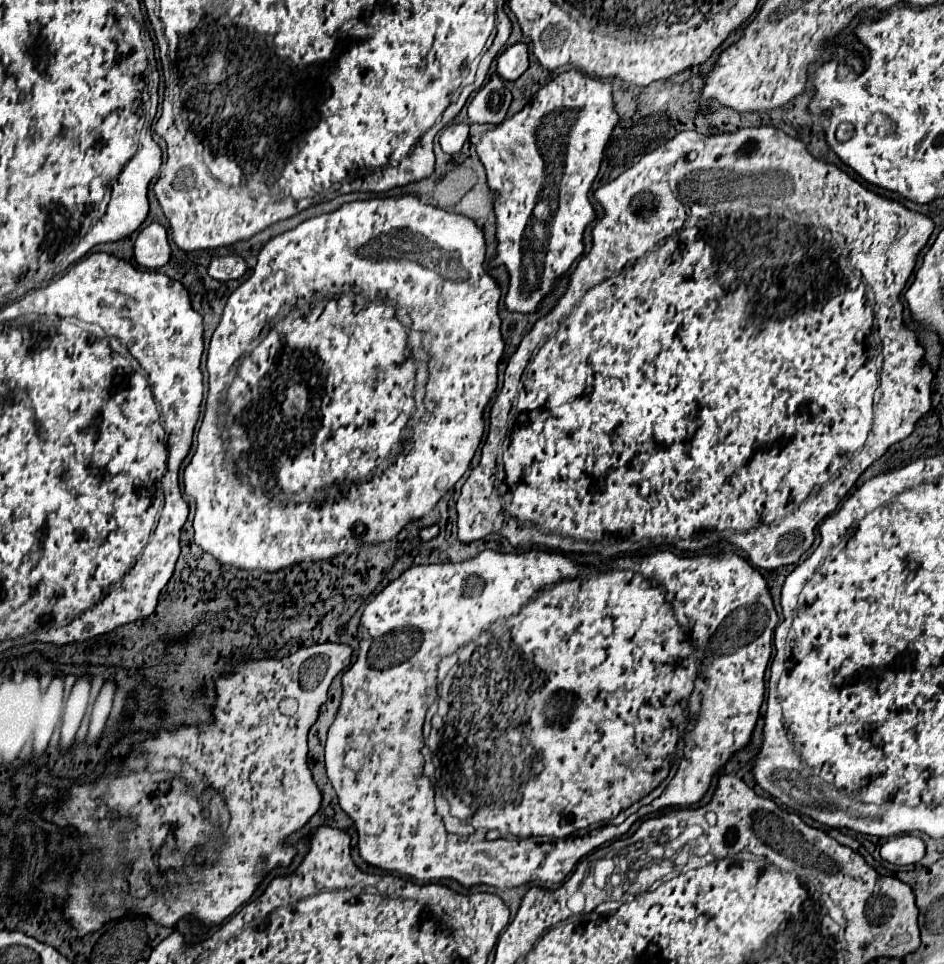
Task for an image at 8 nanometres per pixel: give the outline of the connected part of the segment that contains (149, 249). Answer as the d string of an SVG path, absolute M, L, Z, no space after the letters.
M151 223L143 227L133 245L133 259L147 267L159 269L169 261L171 249L167 243L167 231L159 223Z

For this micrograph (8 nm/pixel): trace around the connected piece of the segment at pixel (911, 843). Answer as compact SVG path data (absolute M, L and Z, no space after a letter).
M901 835L881 845L881 857L895 865L917 863L919 859L923 859L923 855L925 855L925 845L915 835Z

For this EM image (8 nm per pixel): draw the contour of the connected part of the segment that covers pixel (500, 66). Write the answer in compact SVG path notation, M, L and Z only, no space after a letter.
M515 43L507 47L497 59L497 73L505 81L519 79L529 67L529 51L525 43Z

